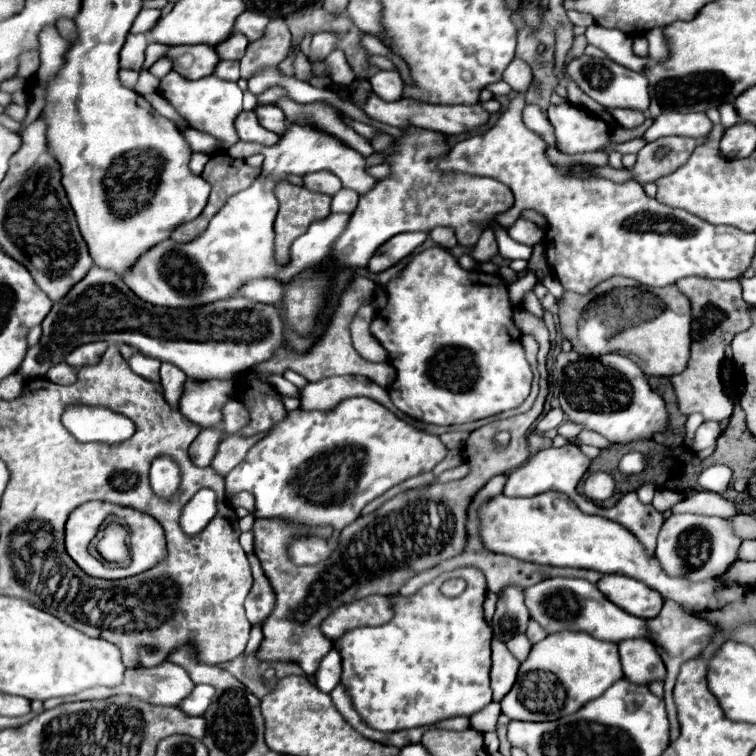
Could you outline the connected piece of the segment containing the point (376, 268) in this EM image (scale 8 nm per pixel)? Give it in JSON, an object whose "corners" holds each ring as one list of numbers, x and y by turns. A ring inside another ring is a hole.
{"corners":[[424,232,396,234,392,240,384,242,374,252,374,256,368,262,368,270,370,272,382,272,382,270,394,266,396,262,400,262,402,258,406,258,408,254,412,254,424,240,426,240,426,234]]}

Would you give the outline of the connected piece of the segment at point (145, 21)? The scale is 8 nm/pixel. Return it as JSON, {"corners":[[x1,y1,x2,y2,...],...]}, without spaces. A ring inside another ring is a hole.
{"corners":[[142,8,138,18,134,20,134,26,132,26,130,32,144,32,146,34,146,32,152,30,152,26,156,24,158,18,160,18,160,10,156,10,156,8]]}

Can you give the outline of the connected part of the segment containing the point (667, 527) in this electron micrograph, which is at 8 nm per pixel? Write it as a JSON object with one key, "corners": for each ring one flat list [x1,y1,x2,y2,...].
{"corners":[[672,514,660,528,656,558,662,570,674,578,686,578,690,582,702,582,720,576,736,560,742,540,734,536,728,522,718,516,696,514]]}

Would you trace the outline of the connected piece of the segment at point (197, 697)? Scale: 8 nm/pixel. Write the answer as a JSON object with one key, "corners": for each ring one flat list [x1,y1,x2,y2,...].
{"corners":[[198,684,198,686,194,686,194,690,190,692,190,696,186,696,178,706,180,706,180,710,184,710,188,716,202,716,204,710,208,708,212,696,214,696,212,686,208,686,208,684]]}

